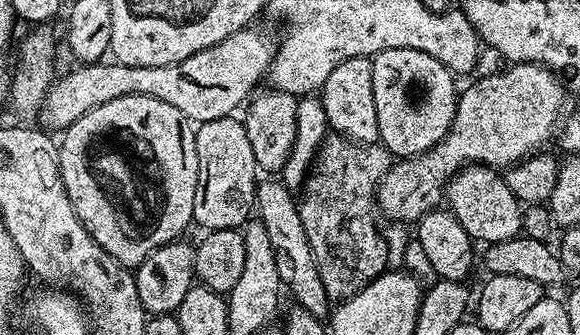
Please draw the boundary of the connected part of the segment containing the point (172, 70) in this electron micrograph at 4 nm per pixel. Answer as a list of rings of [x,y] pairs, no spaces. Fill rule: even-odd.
[[[252,24],[233,32],[233,36],[225,36],[221,44],[213,44],[213,48],[205,48],[177,64],[126,66],[114,60],[79,64],[74,67],[76,70],[60,73],[55,78],[44,96],[39,121],[48,131],[62,132],[81,120],[85,112],[121,96],[153,96],[165,100],[165,104],[173,104],[192,124],[230,118],[239,105],[240,109],[252,97],[254,86],[262,78],[264,81],[275,59],[276,45],[276,35],[262,30],[259,24]]]

